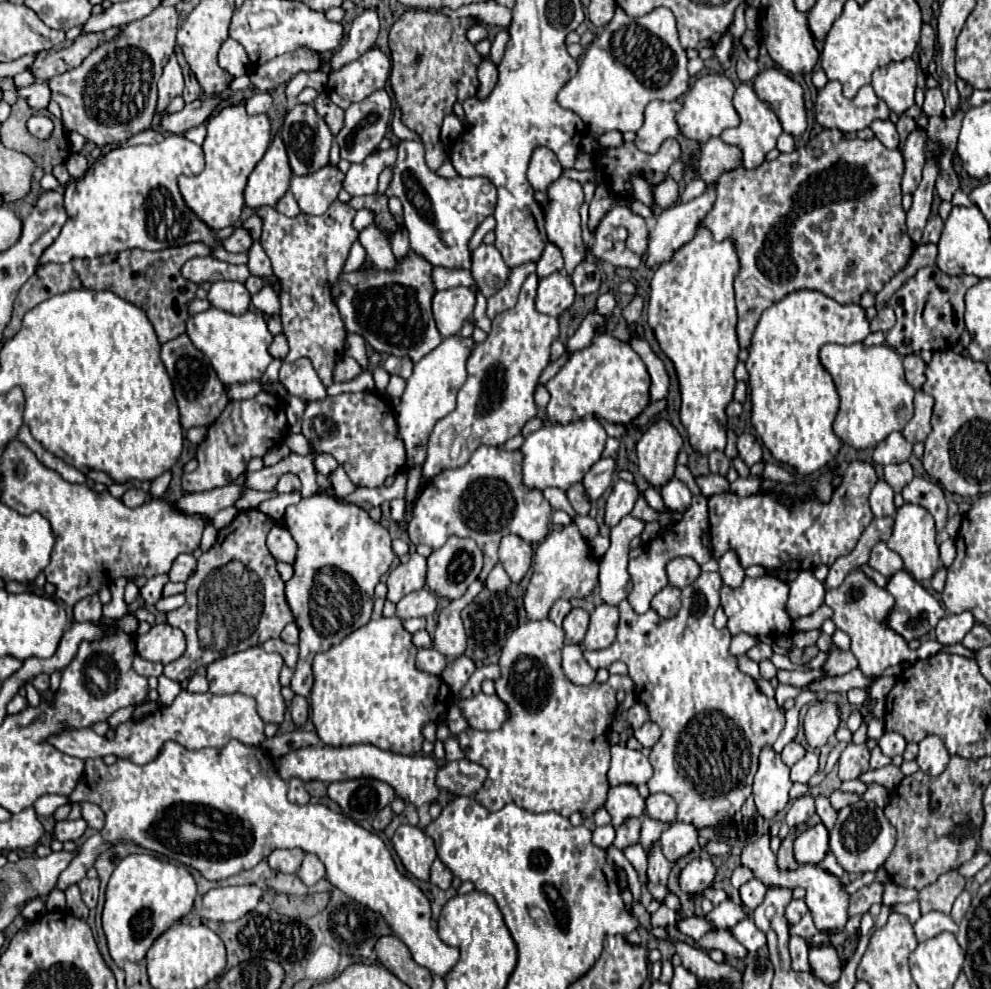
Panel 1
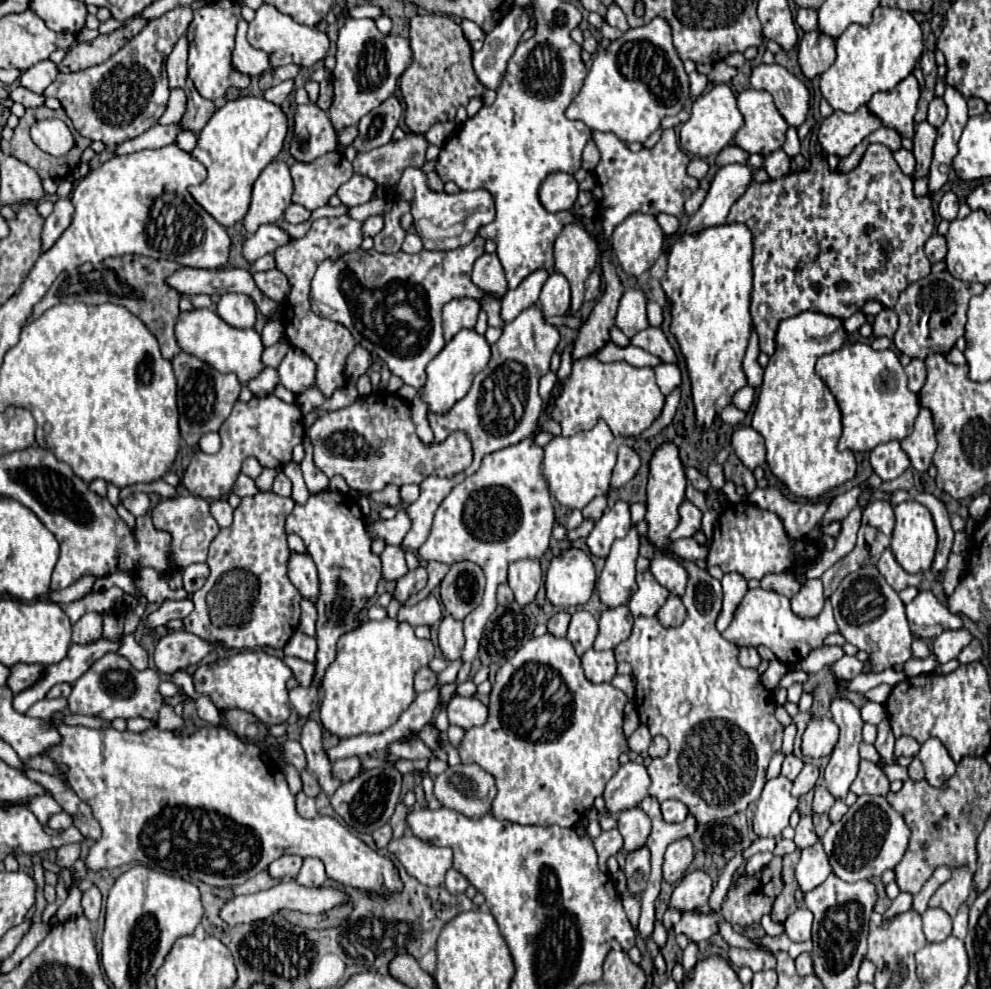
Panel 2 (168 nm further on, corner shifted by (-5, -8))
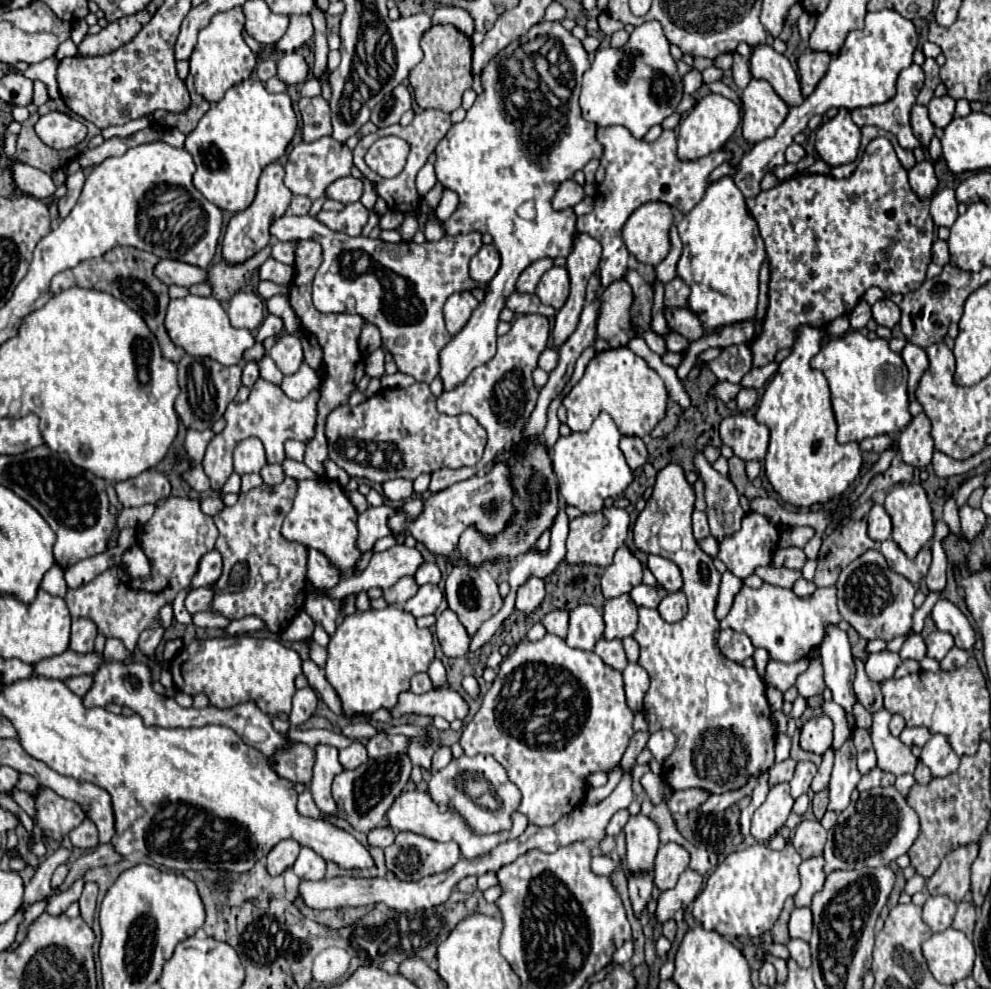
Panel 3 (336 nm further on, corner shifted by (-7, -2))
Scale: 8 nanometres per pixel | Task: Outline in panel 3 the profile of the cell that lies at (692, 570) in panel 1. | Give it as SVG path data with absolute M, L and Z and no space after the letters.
M649 555L649 569L651 573L655 575L657 583L661 583L669 593L673 591L679 591L683 587L683 579L681 579L681 571L679 567L665 559L665 557L659 557L659 555Z

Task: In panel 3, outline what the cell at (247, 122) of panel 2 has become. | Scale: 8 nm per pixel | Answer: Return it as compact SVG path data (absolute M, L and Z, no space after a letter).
M257 79L233 85L225 97L213 103L201 117L195 131L187 135L185 149L197 165L193 185L207 201L223 211L239 213L247 209L255 199L261 171L285 155L295 129L297 119L287 93L269 93Z

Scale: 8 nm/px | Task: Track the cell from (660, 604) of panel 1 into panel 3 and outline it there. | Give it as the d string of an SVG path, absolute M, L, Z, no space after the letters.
M675 591L669 593L661 603L659 603L659 613L667 623L675 623L681 621L687 613L687 599L683 595L683 591Z

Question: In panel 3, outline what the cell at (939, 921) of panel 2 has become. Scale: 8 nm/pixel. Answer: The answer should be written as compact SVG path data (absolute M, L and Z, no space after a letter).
M945 895L929 897L927 903L923 905L923 921L931 927L933 933L945 931L953 923L955 909L957 909L957 905L951 899L947 899Z

